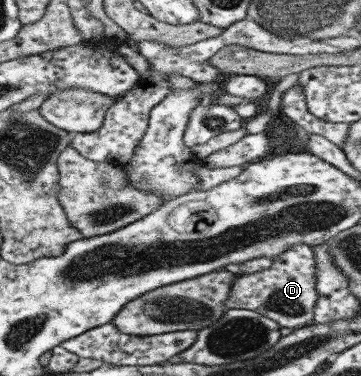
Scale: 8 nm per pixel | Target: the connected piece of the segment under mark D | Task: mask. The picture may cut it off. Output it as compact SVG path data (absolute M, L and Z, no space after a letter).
M306 244L293 245L290 249L273 257L271 266L259 272L237 274L225 301L225 309L249 309L278 322L280 327L298 329L313 324L314 304L318 301L316 291L315 259L311 247Z

